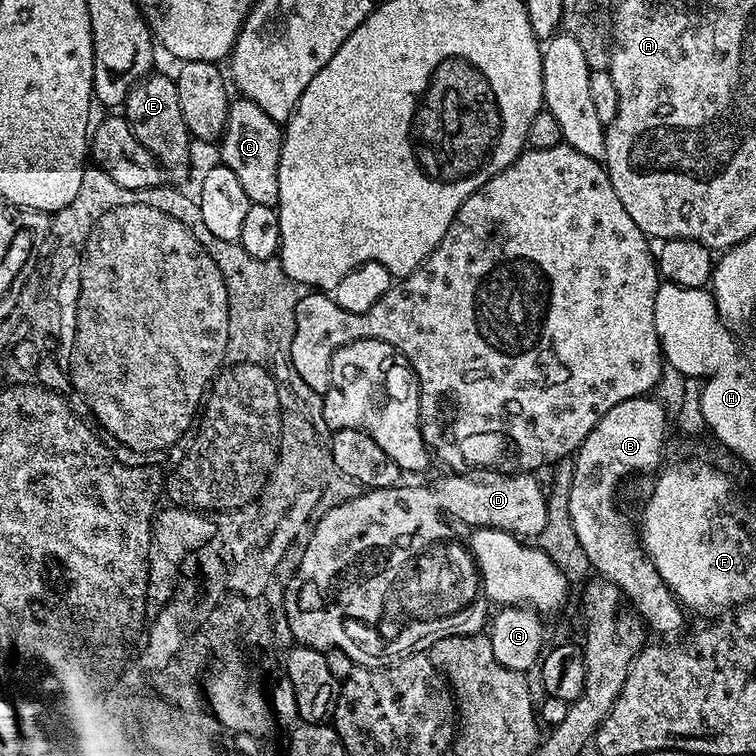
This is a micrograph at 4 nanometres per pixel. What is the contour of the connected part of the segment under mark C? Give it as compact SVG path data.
M236 98L228 107L228 125L219 141L219 159L238 174L238 180L248 192L248 199L257 204L272 204L280 191L280 151L282 128L266 110L253 100Z

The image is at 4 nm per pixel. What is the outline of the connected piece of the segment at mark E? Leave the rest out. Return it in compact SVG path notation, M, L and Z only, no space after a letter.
M149 74L138 81L128 92L122 105L123 115L134 130L138 142L146 146L164 165L165 169L184 168L192 152L194 137L188 131L186 118L182 114L182 102L178 98L175 79L170 75Z

